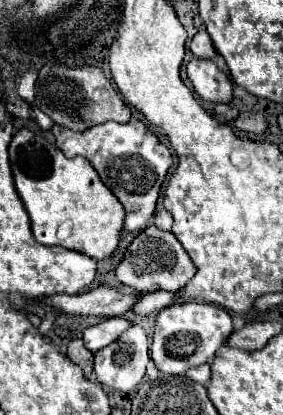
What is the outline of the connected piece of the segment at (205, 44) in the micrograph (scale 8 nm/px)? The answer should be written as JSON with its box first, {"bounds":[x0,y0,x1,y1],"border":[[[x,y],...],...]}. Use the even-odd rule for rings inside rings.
{"bounds":[189,30,217,60],"border":[[[201,30],[201,32],[197,32],[197,34],[193,36],[189,48],[191,48],[191,52],[193,52],[197,58],[201,58],[201,60],[213,60],[213,58],[217,56],[217,52],[215,52],[215,48],[213,48],[213,42],[211,42],[211,38],[209,38],[209,34],[207,34],[205,30]]]}

